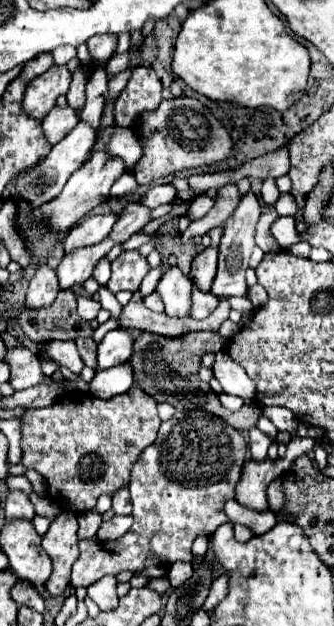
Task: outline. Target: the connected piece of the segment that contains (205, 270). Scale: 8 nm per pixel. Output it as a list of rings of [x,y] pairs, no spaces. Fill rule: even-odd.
[[[207,247],[195,255],[191,263],[191,279],[201,291],[211,291],[217,273],[217,247]]]

